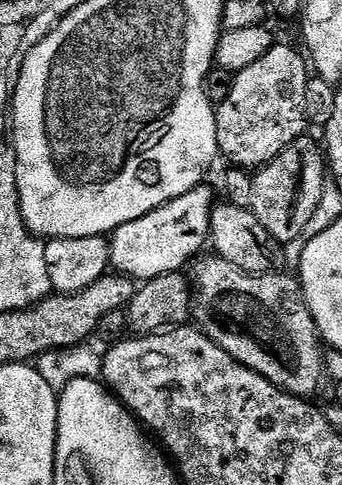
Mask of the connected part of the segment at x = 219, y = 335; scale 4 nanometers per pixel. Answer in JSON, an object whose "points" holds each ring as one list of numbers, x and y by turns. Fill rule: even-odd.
{"points":[[229,261,226,264,209,264,209,276,201,276,201,288,194,284,191,288,191,320,239,363,255,370,284,392,309,398,316,390,317,383,323,380,323,341,305,304,300,279,296,275,288,276,285,272,277,271,249,271]]}

